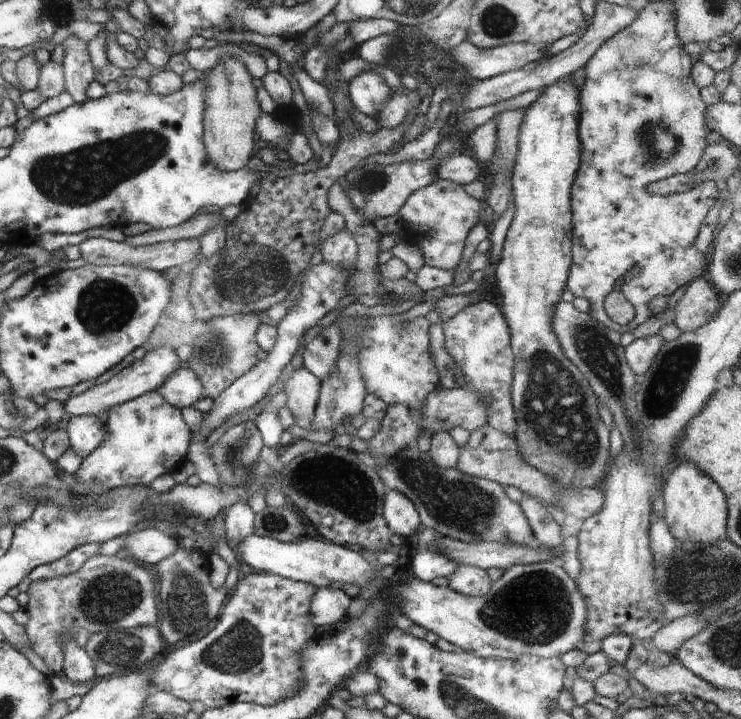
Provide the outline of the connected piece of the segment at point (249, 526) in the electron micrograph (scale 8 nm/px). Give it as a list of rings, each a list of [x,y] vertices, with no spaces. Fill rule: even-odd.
[[[246,503],[229,506],[225,517],[225,540],[236,546],[255,534],[255,513]]]

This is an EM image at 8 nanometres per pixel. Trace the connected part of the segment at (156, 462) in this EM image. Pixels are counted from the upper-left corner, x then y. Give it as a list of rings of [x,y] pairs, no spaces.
[[[150,391],[134,400],[113,406],[108,414],[106,426],[110,436],[83,458],[80,468],[74,473],[77,482],[101,482],[112,489],[132,485],[149,485],[159,476],[172,473],[186,460],[188,446],[191,443],[191,430],[184,422],[181,410],[170,406],[158,391]]]

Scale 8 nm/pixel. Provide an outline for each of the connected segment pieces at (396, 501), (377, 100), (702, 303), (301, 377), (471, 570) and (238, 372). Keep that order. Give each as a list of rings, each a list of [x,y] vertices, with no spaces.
[[[398,491],[386,492],[383,515],[392,534],[399,534],[408,542],[422,528],[416,507],[406,495]]]
[[[366,71],[348,82],[353,106],[369,117],[376,117],[391,97],[392,88],[375,71]]]
[[[706,275],[695,278],[675,306],[675,325],[682,331],[693,331],[715,318],[719,311],[719,293]]]
[[[306,368],[292,372],[282,389],[287,394],[285,406],[302,428],[313,428],[321,382]]]
[[[458,565],[447,579],[452,590],[471,597],[484,596],[492,584],[484,569],[468,565]]]
[[[258,314],[226,315],[203,323],[202,334],[193,340],[189,368],[203,382],[206,397],[215,399],[235,380],[250,372],[252,366],[258,362],[260,348],[256,342],[255,332],[260,324],[262,323],[258,319]]]

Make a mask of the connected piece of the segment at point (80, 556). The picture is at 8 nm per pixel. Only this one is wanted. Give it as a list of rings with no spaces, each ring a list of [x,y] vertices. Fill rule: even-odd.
[[[98,543],[83,544],[54,562],[37,566],[27,577],[32,581],[48,580],[76,572],[89,558],[99,553],[100,546]]]

